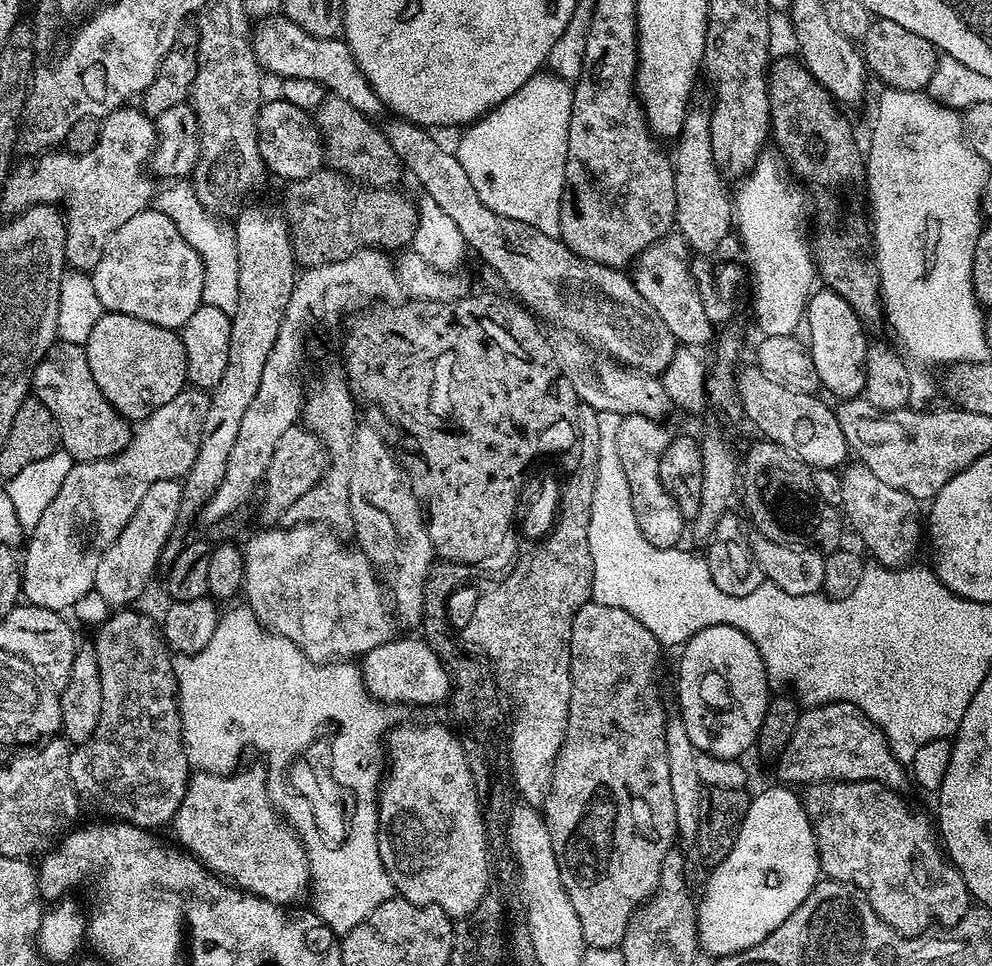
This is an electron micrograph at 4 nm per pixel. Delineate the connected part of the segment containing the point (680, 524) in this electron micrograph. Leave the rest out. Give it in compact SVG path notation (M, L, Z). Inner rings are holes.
M626 416L618 430L618 462L622 462L622 470L626 474L626 482L630 482L630 502L634 506L634 518L638 518L638 530L650 542L659 548L674 548L681 543L684 532L686 536L686 517L678 510L674 498L662 486L660 463L662 454L666 454L668 443L672 441L673 433L664 429L659 420L651 420L645 416Z

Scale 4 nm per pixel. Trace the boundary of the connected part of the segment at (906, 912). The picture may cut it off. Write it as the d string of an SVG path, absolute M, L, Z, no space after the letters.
M867 778L824 780L820 784L807 785L802 799L816 835L820 871L827 879L851 884L872 903L873 910L903 936L919 937L931 924L951 929L968 912L968 887L956 865L946 858L933 821L931 824L922 813L915 812L900 795L897 789Z

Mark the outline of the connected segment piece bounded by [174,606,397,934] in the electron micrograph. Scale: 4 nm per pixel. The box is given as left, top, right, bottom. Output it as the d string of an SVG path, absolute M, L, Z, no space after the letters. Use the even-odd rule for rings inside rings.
M244 606L230 609L225 616L223 613L217 619L214 638L210 638L198 654L177 655L174 667L174 687L180 701L182 738L189 765L196 772L211 772L214 776L231 774L237 771L240 755L247 748L253 748L268 759L268 793L272 798L278 798L273 794L284 790L290 794L288 800L296 804L296 808L288 808L288 812L294 816L294 812L302 808L302 812L312 818L312 826L304 826L302 830L306 832L303 841L308 850L312 904L318 919L333 933L347 934L376 908L393 899L394 889L378 854L378 836L382 829L376 806L382 787L382 741L397 723L397 709L370 697L361 669L352 662L317 664L306 658L290 638L268 631ZM310 788L326 790L326 794L316 800L316 796L306 792Z

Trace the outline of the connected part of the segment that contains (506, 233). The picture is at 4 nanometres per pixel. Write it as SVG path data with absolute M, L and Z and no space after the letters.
M399 118L389 119L388 125L383 125L384 136L394 146L394 154L398 154L401 165L421 184L423 193L438 202L438 207L458 226L467 247L476 251L494 271L500 275L500 280L513 292L511 295L519 300L523 307L535 314L541 321L549 320L560 328L565 328L569 337L583 340L597 352L609 356L625 368L635 368L637 372L659 377L670 366L674 354L678 350L678 341L666 327L666 322L654 314L654 306L638 294L632 282L631 275L625 274L619 268L607 268L584 260L578 254L571 252L563 240L542 234L534 226L526 222L518 222L510 218L502 218L494 214L482 198L478 198L478 190L474 190L474 182L470 182L466 170L462 170L462 162L458 162L455 151L443 148L435 140L429 129L412 124L409 120Z

